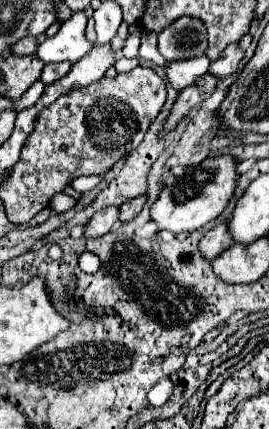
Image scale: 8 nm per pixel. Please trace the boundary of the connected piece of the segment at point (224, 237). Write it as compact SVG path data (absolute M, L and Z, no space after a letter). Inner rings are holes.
M222 222L218 226L214 226L210 232L204 234L204 238L200 240L200 252L206 256L206 258L216 258L218 254L222 254L226 248L230 248L234 244L232 236L230 236L230 230L226 228L228 222Z

